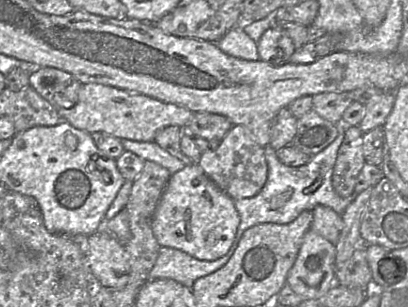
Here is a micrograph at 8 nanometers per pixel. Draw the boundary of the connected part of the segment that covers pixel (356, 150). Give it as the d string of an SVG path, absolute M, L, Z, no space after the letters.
M358 126L344 128L344 139L339 148L332 174L334 191L342 198L350 197L357 178L366 163L363 155L363 135Z

